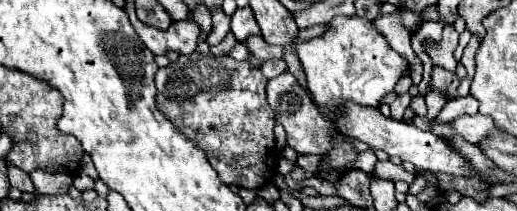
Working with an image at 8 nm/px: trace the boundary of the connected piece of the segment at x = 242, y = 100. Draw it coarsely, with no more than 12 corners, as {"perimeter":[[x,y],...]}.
{"perimeter":[[229,56],[157,70],[165,118],[223,184],[277,162],[263,72]]}

